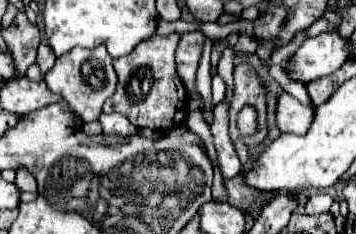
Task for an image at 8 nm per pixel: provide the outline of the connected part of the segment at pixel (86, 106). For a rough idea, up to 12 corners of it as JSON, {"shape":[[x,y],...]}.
{"shape":[[72,49],[44,75],[84,123],[116,89],[104,49]]}

